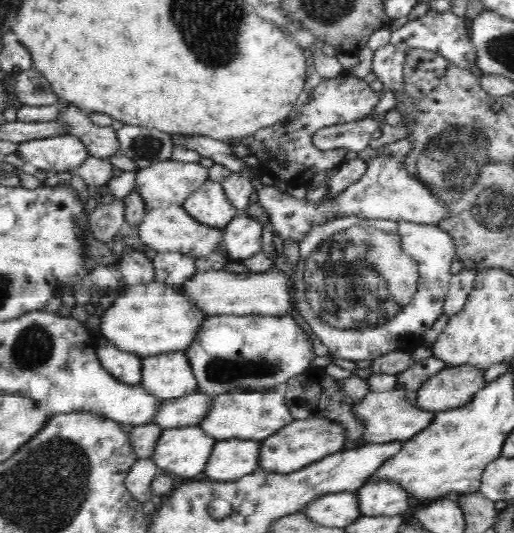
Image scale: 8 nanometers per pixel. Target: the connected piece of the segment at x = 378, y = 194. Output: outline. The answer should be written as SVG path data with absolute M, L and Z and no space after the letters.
M380 154L367 160L366 172L346 190L342 190L336 198L320 199L308 204L304 200L282 192L278 187L263 187L258 178L253 182L257 190L260 207L266 208L270 214L270 222L274 232L283 240L291 238L300 242L301 238L313 227L327 222L334 217L356 216L364 219L384 219L384 221L406 221L437 226L441 220L449 216L445 203L430 190L418 177L406 170L404 158L394 155Z

